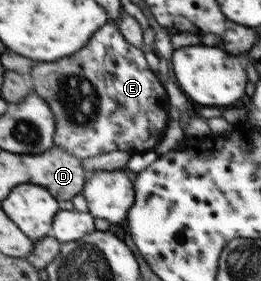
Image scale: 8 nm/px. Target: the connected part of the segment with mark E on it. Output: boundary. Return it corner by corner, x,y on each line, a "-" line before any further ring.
111,22
101,26
75,54
53,62
37,64
31,76
35,92
39,92
39,96
49,102
55,115
55,146
80,161
115,151
127,152
130,155
154,151
168,126
171,106
164,85
149,68
141,47
125,40
121,31

